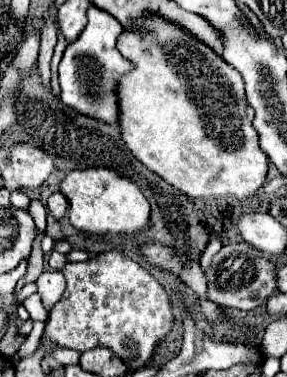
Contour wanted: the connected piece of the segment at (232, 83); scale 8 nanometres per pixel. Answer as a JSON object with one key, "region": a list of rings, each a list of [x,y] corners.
{"region":[[[147,22],[147,26],[143,26],[143,30],[139,30],[139,34],[127,34],[127,30],[125,30],[121,34],[117,46],[119,46],[119,52],[135,64],[133,74],[127,74],[123,84],[119,82],[119,110],[121,110],[119,128],[121,128],[121,136],[127,144],[127,148],[135,154],[135,158],[139,158],[139,162],[143,162],[149,170],[153,170],[165,182],[169,182],[177,190],[185,192],[189,198],[205,198],[207,200],[207,198],[231,196],[231,198],[237,198],[237,200],[245,200],[245,198],[255,196],[257,190],[261,190],[263,184],[267,182],[269,158],[259,148],[259,136],[255,134],[255,128],[251,126],[253,110],[245,100],[241,76],[235,74],[235,70],[223,58],[211,54],[211,50],[207,50],[205,46],[199,46],[199,42],[191,42],[191,38],[187,38],[187,34],[183,34],[181,30],[171,30],[171,26],[167,26],[167,22]]]}

